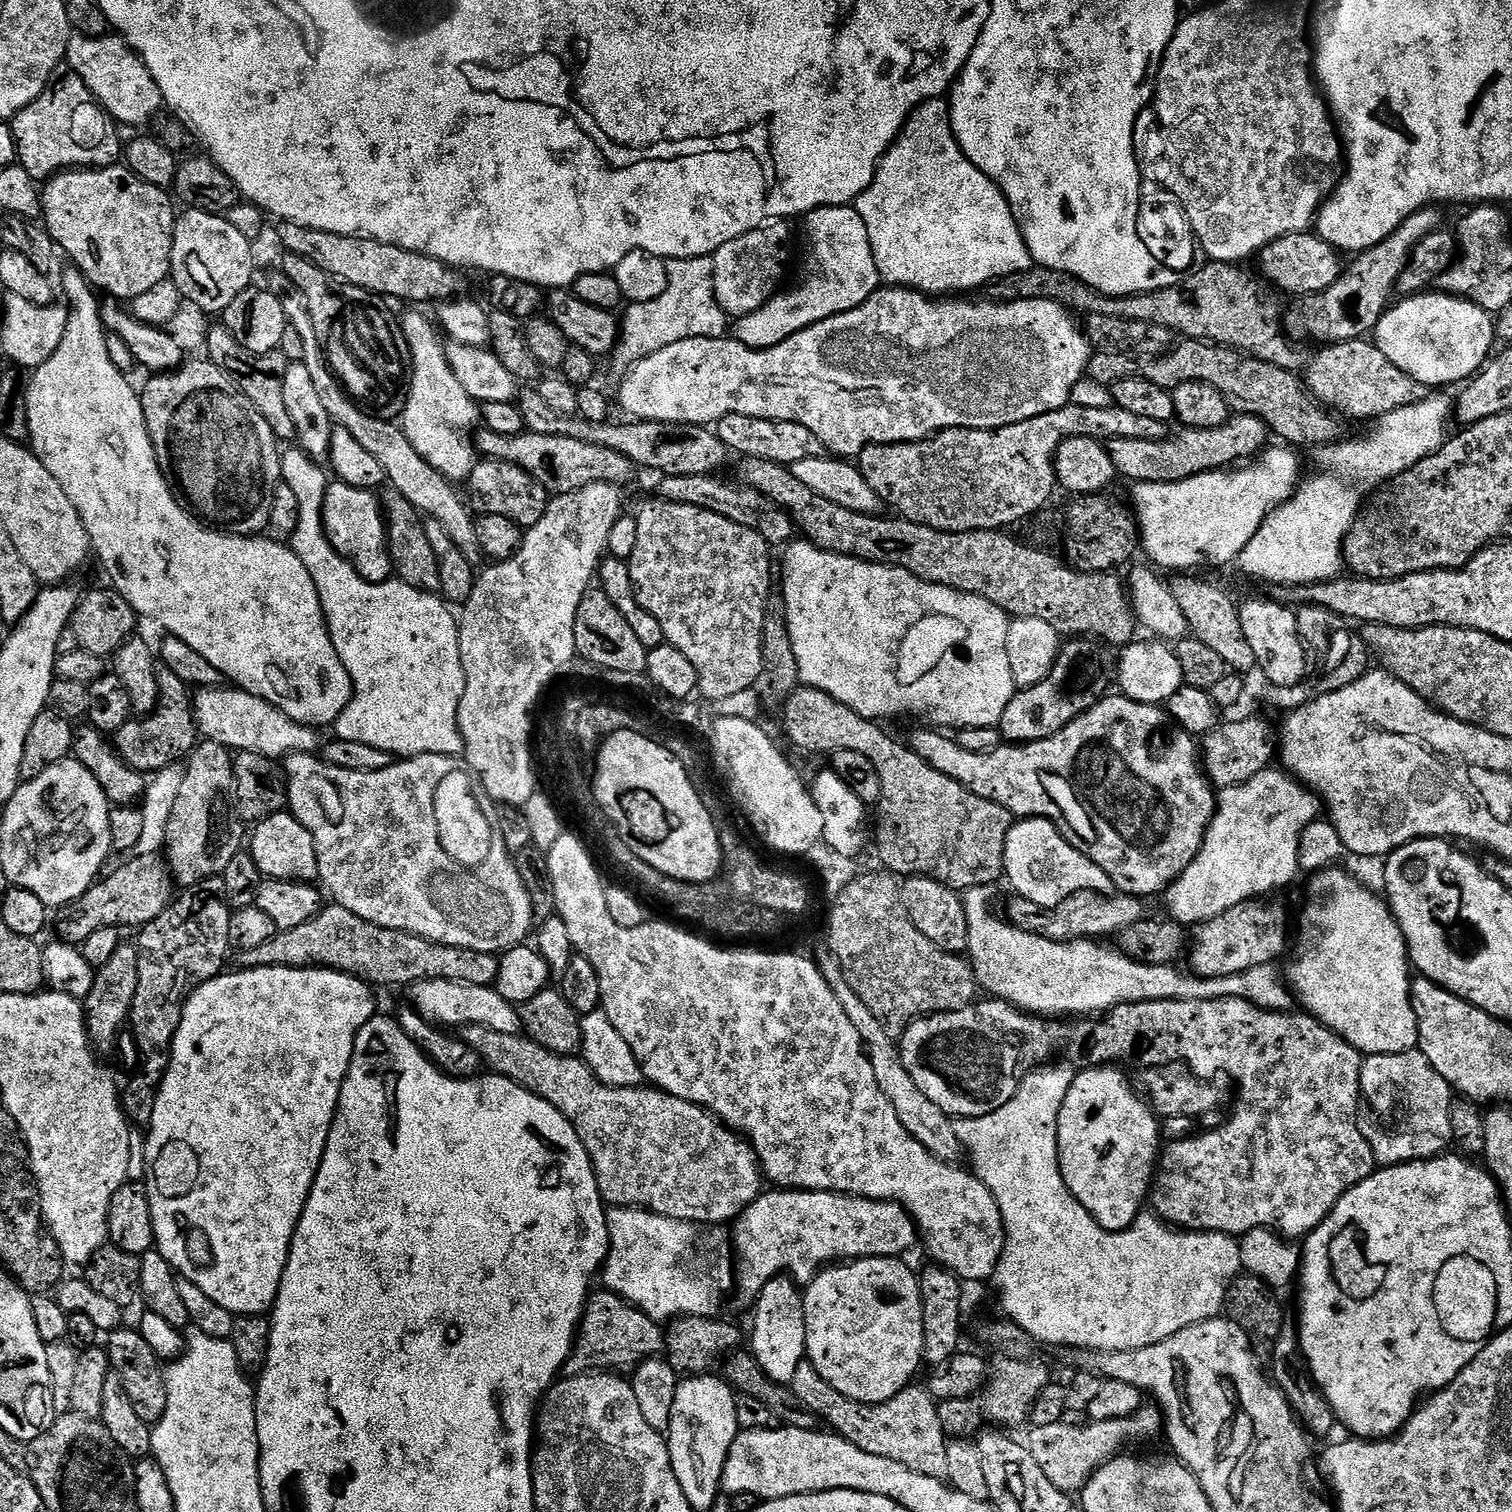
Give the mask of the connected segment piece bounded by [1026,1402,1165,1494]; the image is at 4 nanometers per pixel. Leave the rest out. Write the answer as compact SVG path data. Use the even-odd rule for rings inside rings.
M1145 1403L1130 1418L1121 1420L1097 1420L1085 1423L1085 1428L1080 1424L1061 1422L1054 1426L1032 1428L1029 1431L1027 1448L1034 1454L1034 1462L1042 1466L1042 1474L1058 1486L1058 1490L1069 1494L1079 1493L1086 1486L1086 1482L1108 1460L1114 1459L1125 1451L1124 1444L1140 1444L1143 1440L1152 1440L1156 1435L1161 1435L1165 1427L1164 1413L1155 1403Z

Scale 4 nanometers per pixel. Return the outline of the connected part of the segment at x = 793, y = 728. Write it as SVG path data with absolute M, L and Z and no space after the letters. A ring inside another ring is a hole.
M801 686L790 694L782 709L784 721L782 727L787 743L801 748L804 752L813 752L816 756L831 757L838 750L854 750L854 754L862 754L862 758L870 758L874 770L878 770L878 778L882 782L882 794L876 812L876 852L887 871L900 878L909 876L929 876L932 880L942 882L948 888L954 888L964 894L974 887L995 885L996 879L1004 876L1004 851L1006 838L1014 823L1012 813L1002 806L990 802L986 798L978 798L966 786L954 782L954 778L946 778L930 762L922 762L918 754L914 754L907 743L895 740L888 732L880 729L875 720L867 720L862 714L850 710L838 698L830 698L817 688Z

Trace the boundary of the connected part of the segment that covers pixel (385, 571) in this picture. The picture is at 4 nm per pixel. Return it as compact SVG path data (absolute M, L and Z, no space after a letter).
M339 482L329 483L324 499L324 533L337 554L352 563L363 580L384 584L393 579L394 561L388 552L388 526L384 523L381 497L375 491Z

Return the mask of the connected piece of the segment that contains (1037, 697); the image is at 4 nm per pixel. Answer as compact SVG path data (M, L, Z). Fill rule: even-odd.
M1072 638L1061 647L1058 658L1046 678L1038 682L1038 686L1030 686L1017 691L1015 696L1010 698L1010 706L1002 710L1002 718L998 725L1001 737L1009 745L1033 744L1036 740L1045 740L1058 730L1062 730L1070 722L1074 722L1086 710L1090 710L1097 702L1109 695L1111 686L1118 676L1118 656L1109 645L1099 638Z

